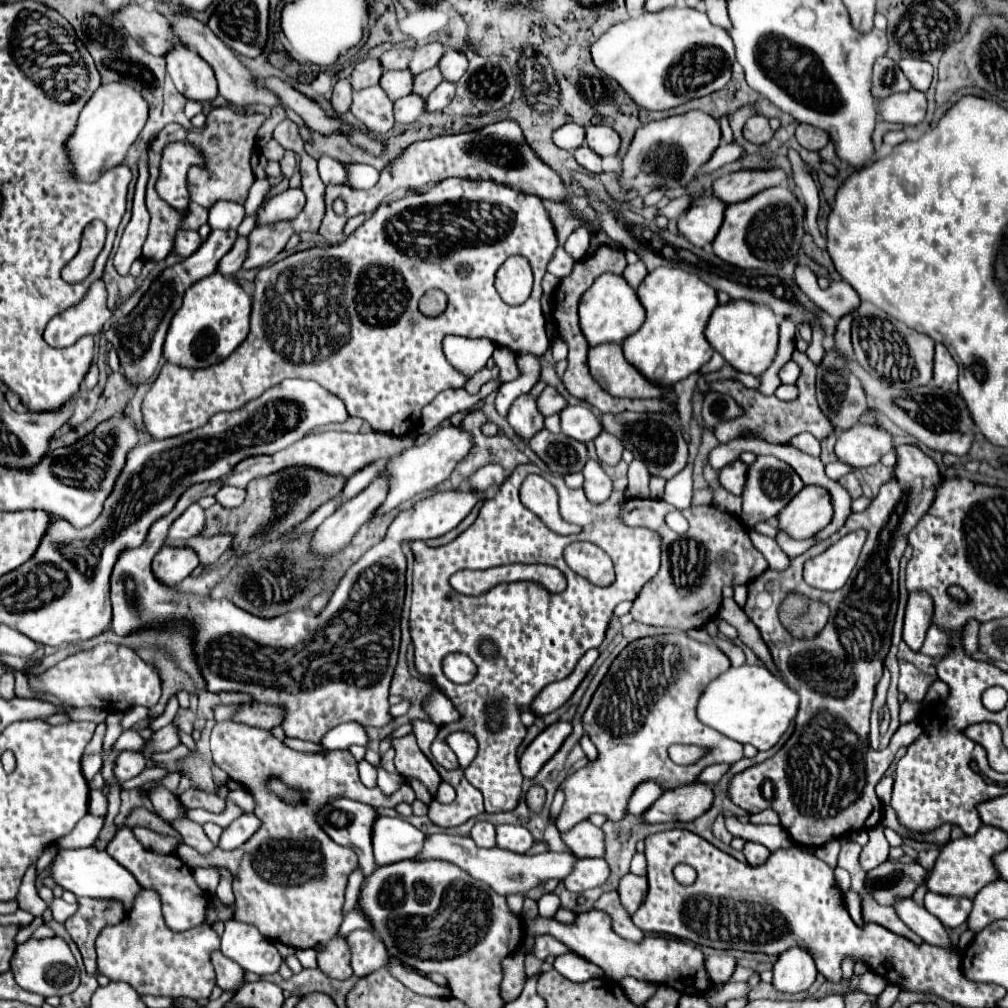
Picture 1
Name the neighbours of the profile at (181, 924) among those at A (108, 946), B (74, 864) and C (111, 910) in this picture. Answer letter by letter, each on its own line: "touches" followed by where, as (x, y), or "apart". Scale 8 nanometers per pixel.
A: touches (163, 916)
B: touches (125, 868)
C: apart

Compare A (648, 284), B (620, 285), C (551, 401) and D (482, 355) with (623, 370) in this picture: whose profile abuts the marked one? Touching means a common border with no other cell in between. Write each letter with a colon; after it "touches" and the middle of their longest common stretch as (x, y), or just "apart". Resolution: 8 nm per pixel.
A: touches (638, 369)
B: touches (604, 343)
C: apart
D: apart

